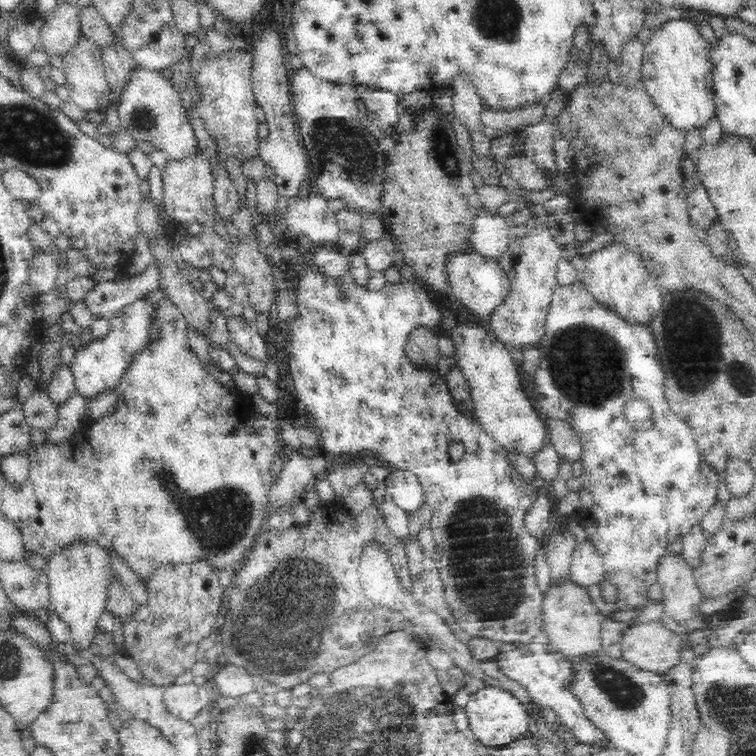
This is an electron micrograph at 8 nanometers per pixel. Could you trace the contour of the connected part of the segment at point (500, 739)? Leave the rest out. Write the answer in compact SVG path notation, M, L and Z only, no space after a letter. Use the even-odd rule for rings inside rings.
M494 686L479 688L471 693L465 706L469 721L469 734L484 746L506 746L529 735L531 716L525 706L508 690Z

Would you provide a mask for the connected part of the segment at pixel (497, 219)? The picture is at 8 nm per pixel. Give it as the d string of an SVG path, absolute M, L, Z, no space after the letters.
M484 208L482 214L474 219L472 227L472 247L475 252L499 262L509 244L509 223L506 217Z

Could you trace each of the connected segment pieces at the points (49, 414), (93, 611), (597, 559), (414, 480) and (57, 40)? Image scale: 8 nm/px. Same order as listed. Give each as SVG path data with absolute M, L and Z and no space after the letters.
M42 388L23 401L23 413L28 424L31 428L42 429L45 433L56 426L58 407Z
M74 540L68 546L62 546L46 559L48 563L47 578L50 588L50 603L55 608L54 616L67 627L67 639L80 652L87 653L92 638L99 632L97 623L107 607L107 589L111 580L112 565L108 550L102 548L95 540Z
M588 540L579 542L572 554L570 581L581 588L588 589L603 582L604 569L602 555Z
M407 470L389 471L385 482L385 490L393 501L405 512L419 512L425 503L425 494L418 477Z
M77 3L56 5L53 15L48 17L41 28L40 44L52 54L65 55L74 48L81 32L81 8Z

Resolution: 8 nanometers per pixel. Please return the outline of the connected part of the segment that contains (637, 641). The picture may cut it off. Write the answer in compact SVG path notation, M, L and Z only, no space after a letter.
M661 621L636 624L624 634L621 658L638 670L665 676L679 664L683 639Z

